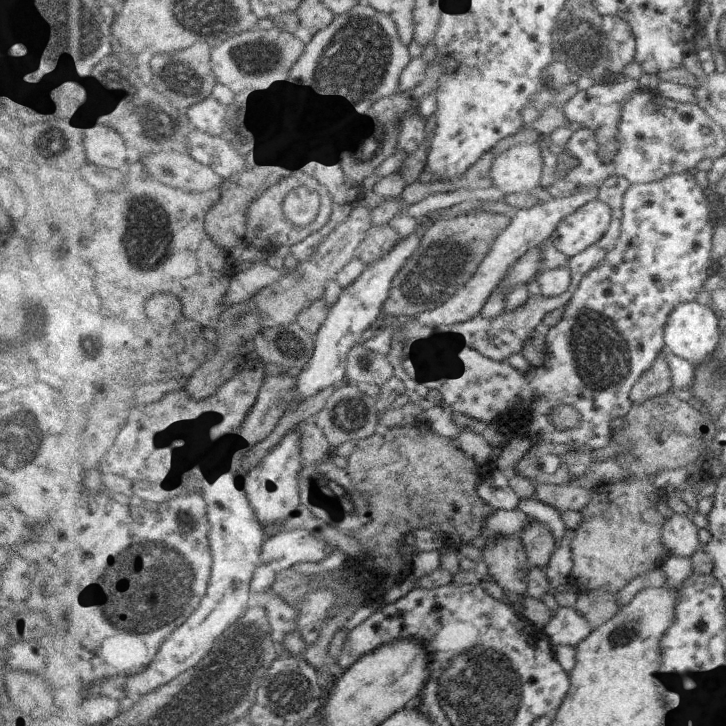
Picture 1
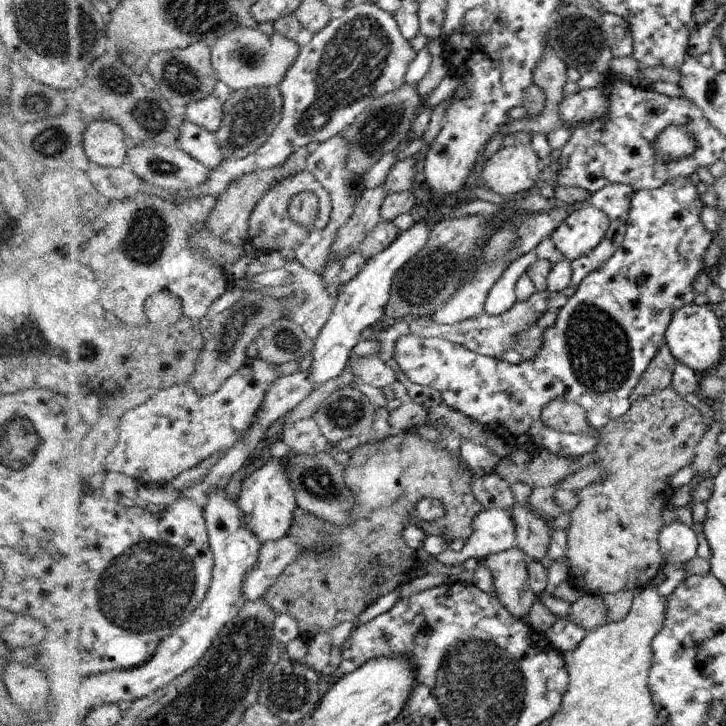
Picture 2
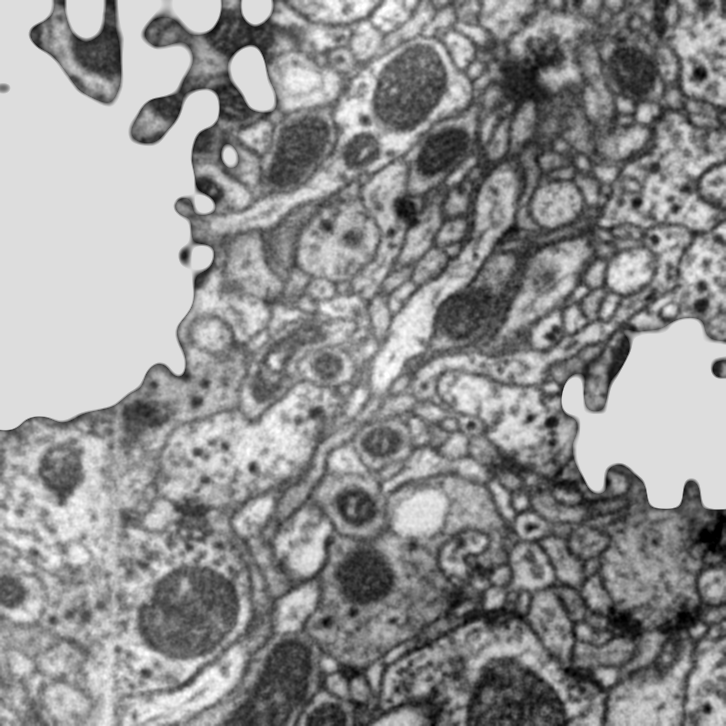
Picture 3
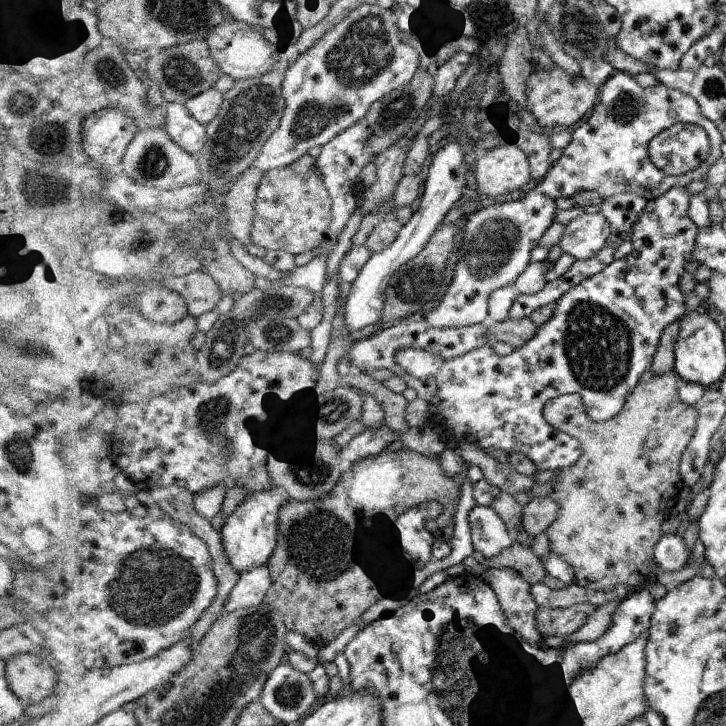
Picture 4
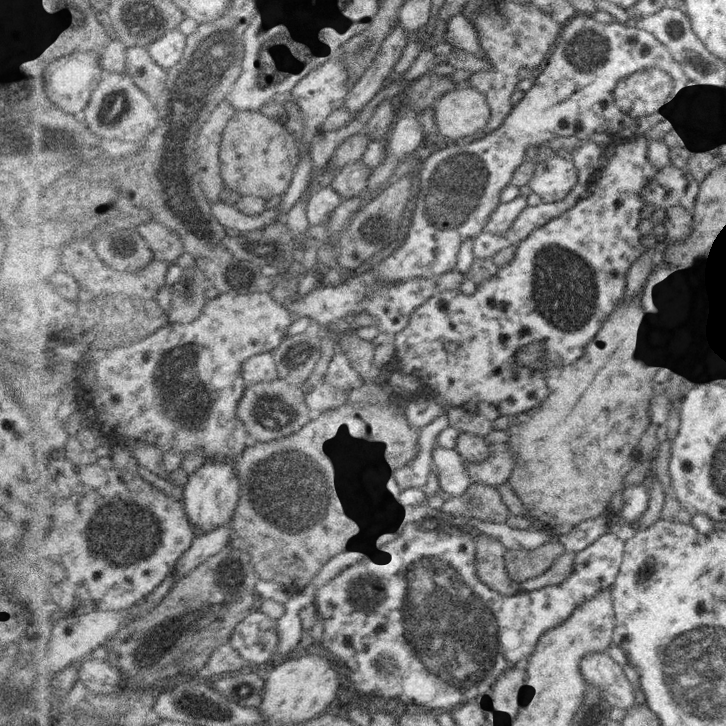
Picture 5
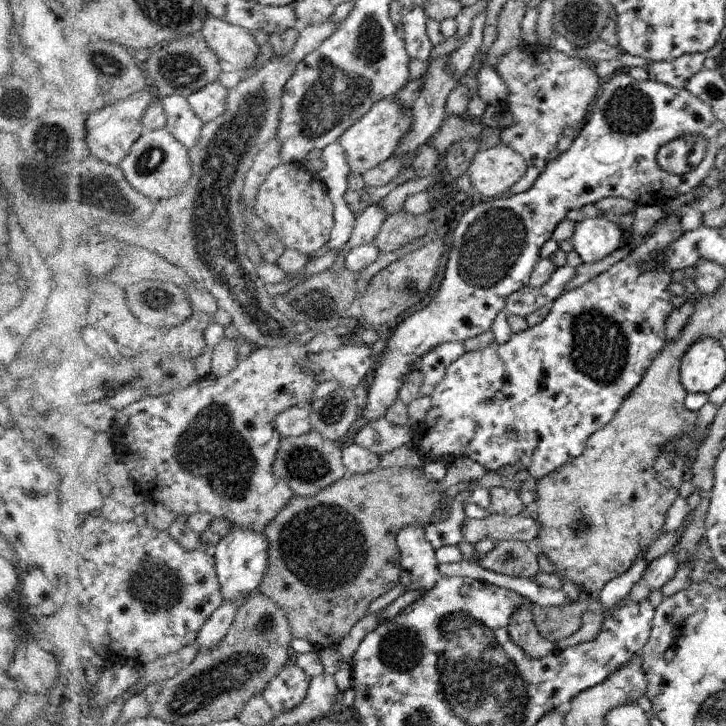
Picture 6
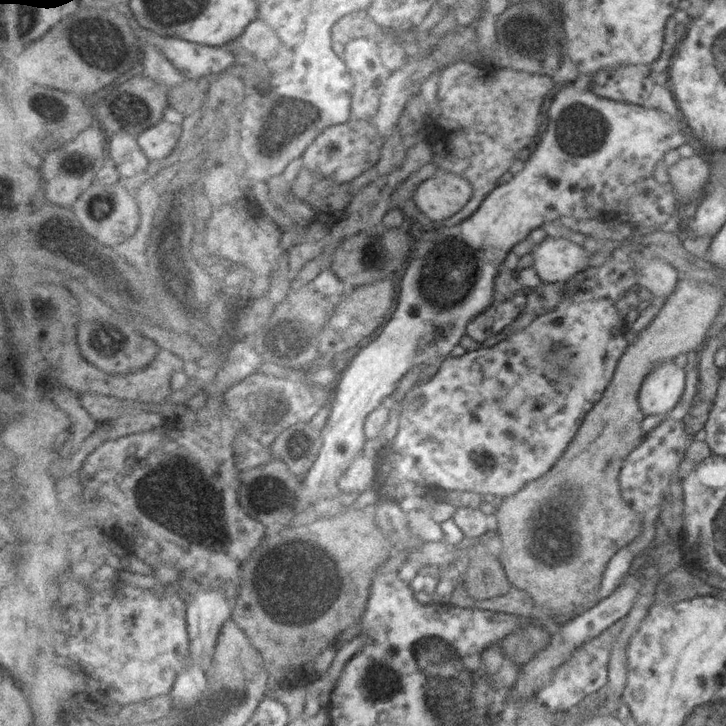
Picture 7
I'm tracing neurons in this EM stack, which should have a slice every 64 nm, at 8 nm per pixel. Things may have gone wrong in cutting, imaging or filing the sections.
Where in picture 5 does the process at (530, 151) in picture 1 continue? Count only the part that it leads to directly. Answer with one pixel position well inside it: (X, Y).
(457, 115)

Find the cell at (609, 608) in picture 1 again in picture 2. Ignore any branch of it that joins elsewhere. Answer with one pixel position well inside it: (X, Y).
(589, 611)

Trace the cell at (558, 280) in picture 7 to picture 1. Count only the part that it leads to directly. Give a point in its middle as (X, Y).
(583, 229)

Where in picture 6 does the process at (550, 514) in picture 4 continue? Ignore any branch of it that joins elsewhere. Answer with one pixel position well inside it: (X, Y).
(496, 527)

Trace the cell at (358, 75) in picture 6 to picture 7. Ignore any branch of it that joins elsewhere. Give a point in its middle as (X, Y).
(281, 120)

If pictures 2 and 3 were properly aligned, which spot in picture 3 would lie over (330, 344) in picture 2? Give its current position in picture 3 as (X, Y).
(376, 374)

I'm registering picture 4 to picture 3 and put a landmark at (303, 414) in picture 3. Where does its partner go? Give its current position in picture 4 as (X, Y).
(258, 386)

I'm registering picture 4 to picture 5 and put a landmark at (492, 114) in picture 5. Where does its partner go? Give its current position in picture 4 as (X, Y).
(529, 171)

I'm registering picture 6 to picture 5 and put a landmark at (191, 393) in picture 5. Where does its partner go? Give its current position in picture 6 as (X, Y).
(225, 447)

